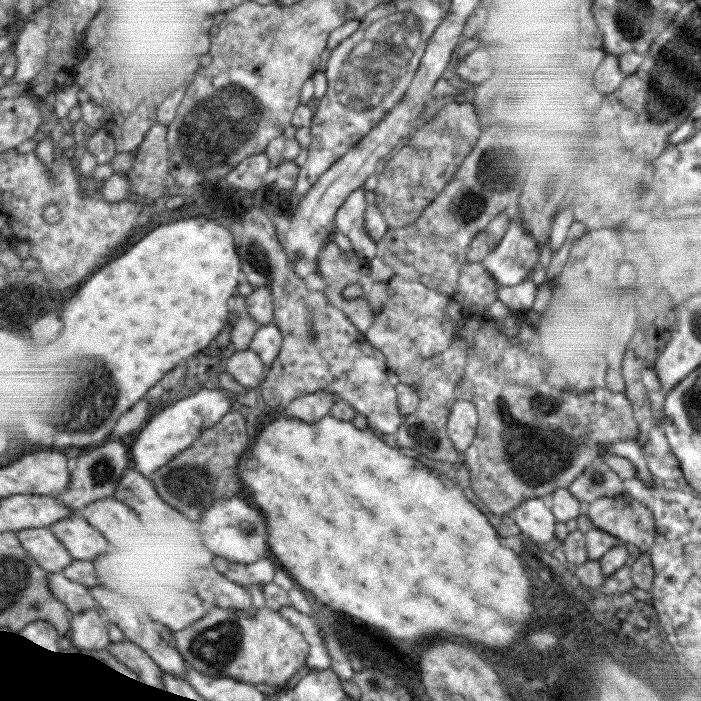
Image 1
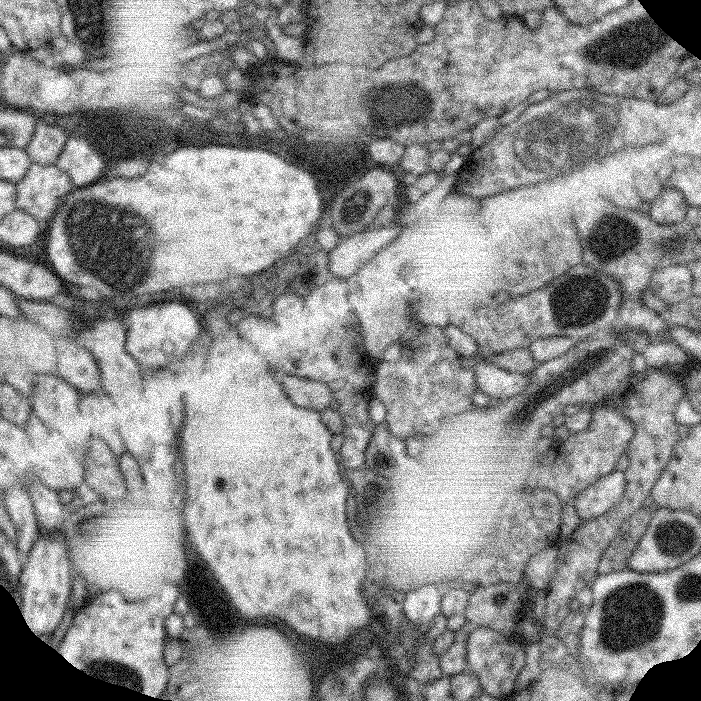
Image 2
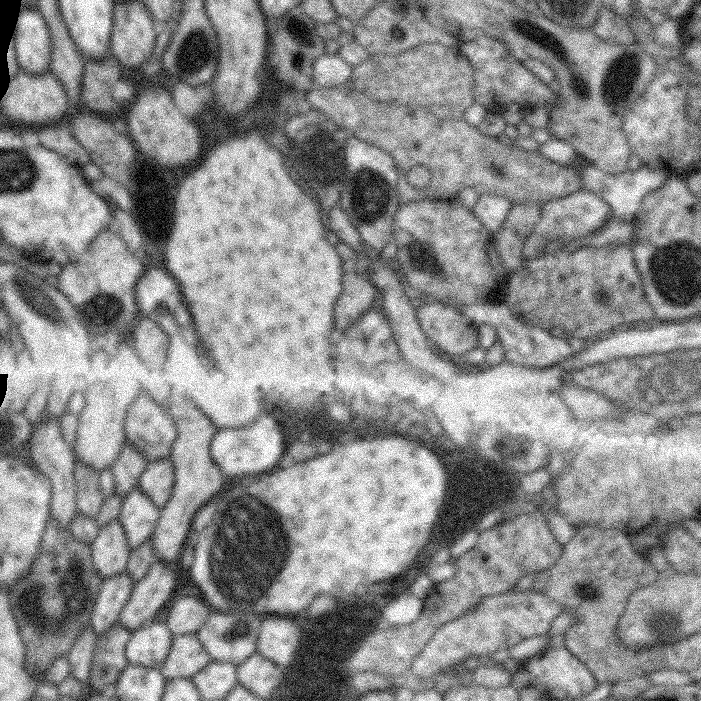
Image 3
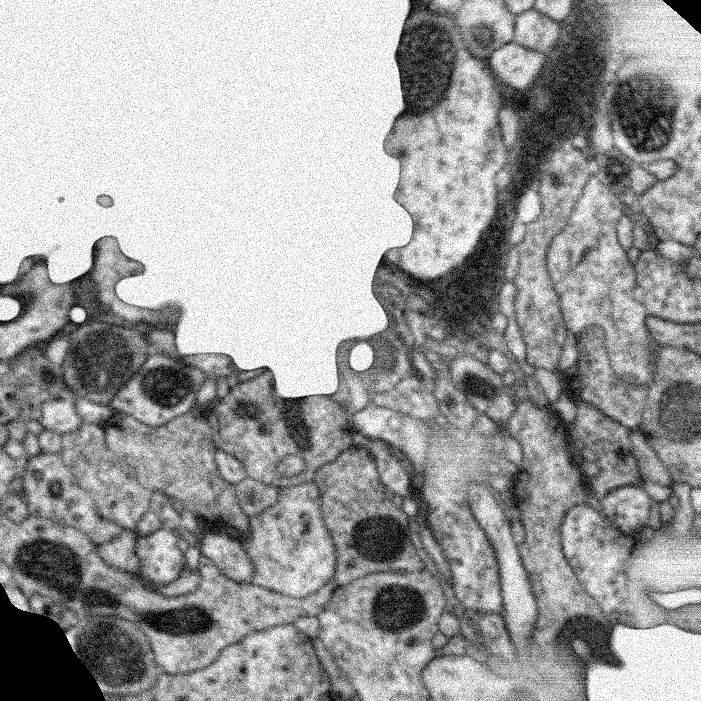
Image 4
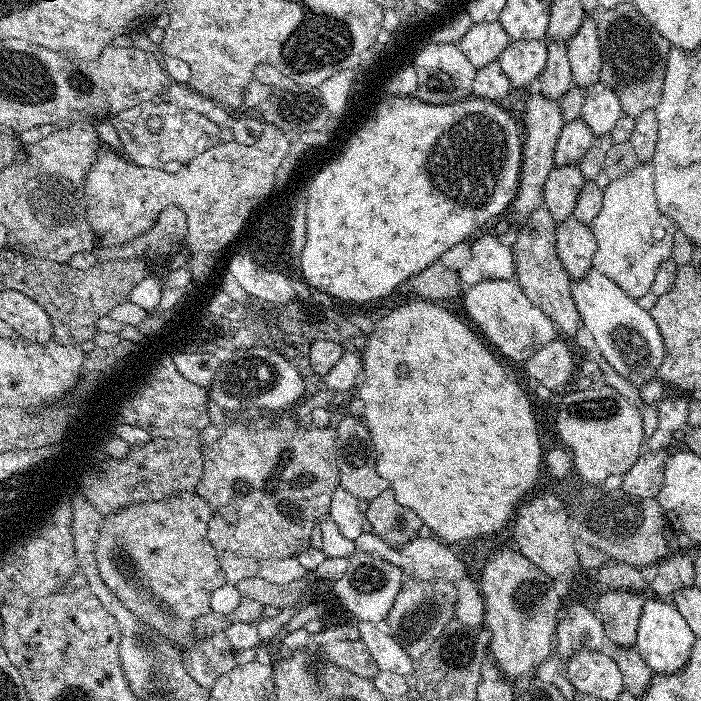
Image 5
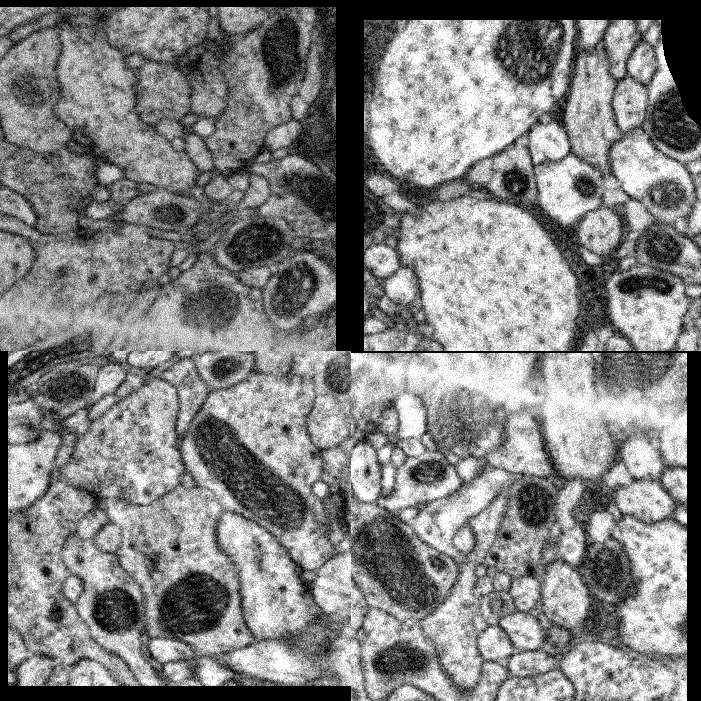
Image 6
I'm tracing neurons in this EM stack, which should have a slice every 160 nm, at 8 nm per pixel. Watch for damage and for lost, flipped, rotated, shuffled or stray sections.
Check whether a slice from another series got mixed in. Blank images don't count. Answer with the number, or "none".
none

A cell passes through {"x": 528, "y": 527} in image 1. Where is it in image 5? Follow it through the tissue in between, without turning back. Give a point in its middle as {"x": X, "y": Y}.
{"x": 383, "y": 650}

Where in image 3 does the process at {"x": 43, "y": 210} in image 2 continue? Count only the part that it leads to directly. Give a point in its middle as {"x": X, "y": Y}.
{"x": 228, "y": 637}

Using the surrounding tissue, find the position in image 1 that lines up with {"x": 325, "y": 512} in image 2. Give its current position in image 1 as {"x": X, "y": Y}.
{"x": 402, "y": 486}

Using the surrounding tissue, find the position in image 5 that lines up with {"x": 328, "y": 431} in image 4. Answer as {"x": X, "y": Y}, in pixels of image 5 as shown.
{"x": 225, "y": 458}

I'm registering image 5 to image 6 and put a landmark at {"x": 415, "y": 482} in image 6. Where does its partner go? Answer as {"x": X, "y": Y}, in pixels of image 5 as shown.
{"x": 340, "y": 596}

